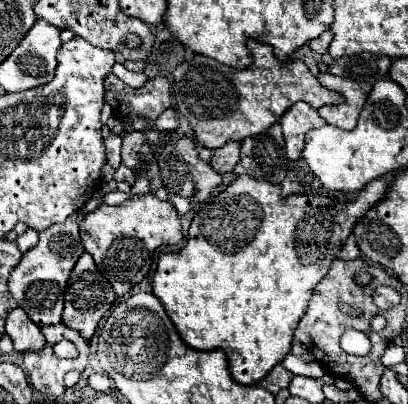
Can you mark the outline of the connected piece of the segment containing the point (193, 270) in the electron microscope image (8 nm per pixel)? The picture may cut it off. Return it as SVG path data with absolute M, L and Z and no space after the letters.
M241 175L195 215L187 245L177 253L159 257L153 275L153 295L163 301L169 319L189 347L225 351L231 377L241 385L255 385L291 351L293 333L307 311L315 285L327 275L355 223L385 199L387 189L385 181L375 179L359 191L355 201L347 203L323 195L289 195L283 199L281 185Z

